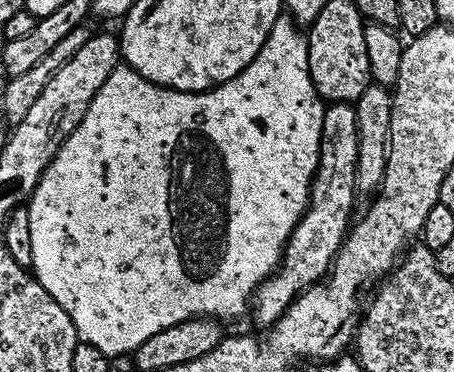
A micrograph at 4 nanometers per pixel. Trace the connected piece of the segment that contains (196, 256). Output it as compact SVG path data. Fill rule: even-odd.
M281 16L275 21L265 44L261 44L261 52L257 52L257 56L253 56L253 60L249 60L249 64L245 69L237 72L237 76L233 76L233 80L223 82L220 86L214 86L212 90L202 92L171 90L167 86L158 86L155 82L150 82L149 79L134 70L132 66L120 64L115 67L112 74L105 80L105 84L101 84L97 96L93 96L89 108L85 108L85 116L81 120L81 124L77 124L77 128L73 128L73 132L64 140L61 148L53 156L51 163L45 168L39 183L26 203L29 212L29 244L33 244L30 269L33 271L35 279L45 288L45 292L49 292L49 296L53 296L53 300L57 300L57 304L61 304L61 308L65 308L65 312L69 312L69 320L73 320L73 328L77 328L80 342L93 344L93 348L101 348L101 352L105 352L109 356L116 356L115 354L130 355L142 342L149 340L149 336L153 336L153 332L173 328L173 324L181 324L190 318L202 318L204 316L226 320L225 318L235 318L238 314L246 315L248 313L249 303L252 301L256 286L268 278L270 274L274 274L279 259L283 256L285 244L289 240L293 228L298 224L299 218L307 211L307 200L311 197L311 181L315 175L315 168L319 159L321 124L323 123L325 103L315 90L308 68L307 39L300 27L287 16Z

